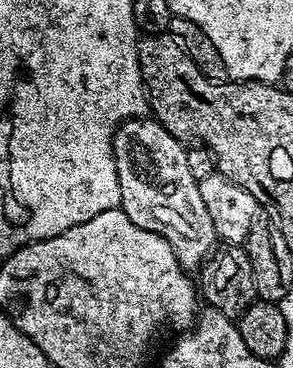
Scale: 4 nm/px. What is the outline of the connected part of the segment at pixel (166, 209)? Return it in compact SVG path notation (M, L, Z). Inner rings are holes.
M137 116L117 126L112 136L112 155L120 185L119 209L130 216L138 228L161 234L176 251L176 259L185 271L195 271L218 239L214 224L210 224L210 212L206 212L206 204L202 204L200 184L190 176L185 143L166 132L155 118Z

